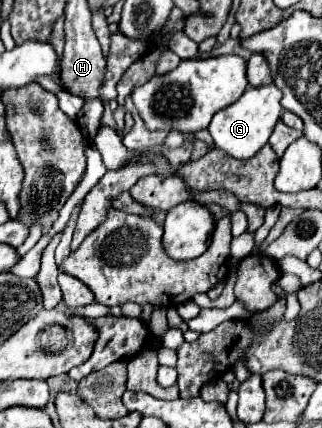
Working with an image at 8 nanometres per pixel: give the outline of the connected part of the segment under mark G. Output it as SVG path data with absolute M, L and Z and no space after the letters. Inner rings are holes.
M273 83L261 87L247 87L247 91L241 95L239 101L213 115L207 129L215 141L215 147L235 159L251 159L269 141L273 127L283 115L283 107L279 101L281 91Z

